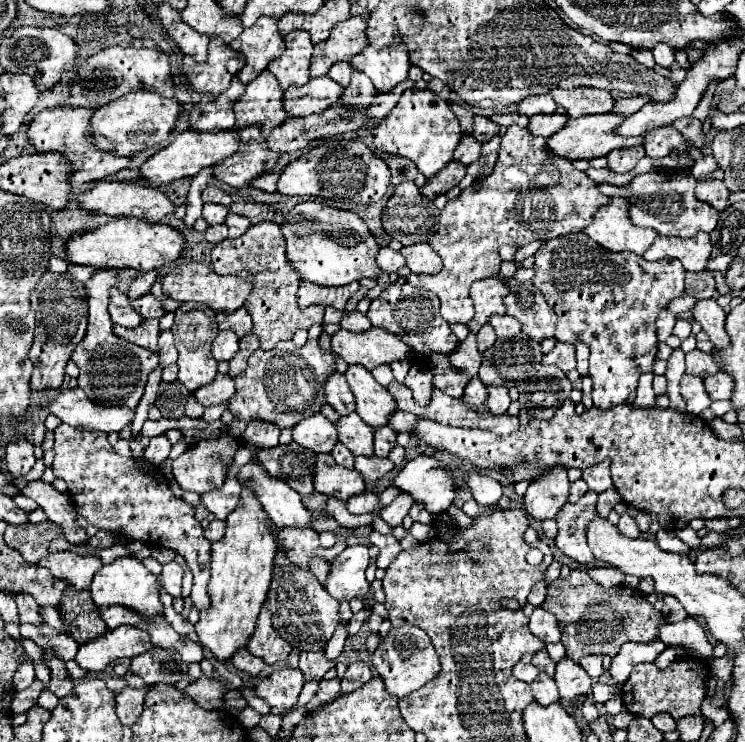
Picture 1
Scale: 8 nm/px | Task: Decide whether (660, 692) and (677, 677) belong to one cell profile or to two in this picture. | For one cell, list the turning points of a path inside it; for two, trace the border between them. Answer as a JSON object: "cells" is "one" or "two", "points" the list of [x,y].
{"cells":"one","points":[[667,681]]}

